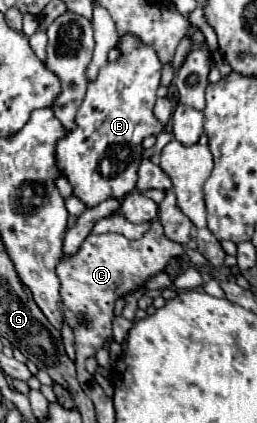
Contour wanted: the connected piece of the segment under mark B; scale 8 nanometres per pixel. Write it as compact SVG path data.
M125 33L119 37L117 43L119 49L119 59L113 63L107 63L95 81L89 83L87 95L79 107L79 113L75 117L77 129L67 131L67 137L63 137L57 143L57 163L61 171L67 175L69 183L75 187L75 197L79 197L87 207L95 207L101 201L115 197L121 199L127 193L135 191L135 177L143 153L143 139L149 135L161 133L165 127L163 123L155 117L153 105L157 99L157 89L161 81L161 61L151 45L143 45L135 35Z

